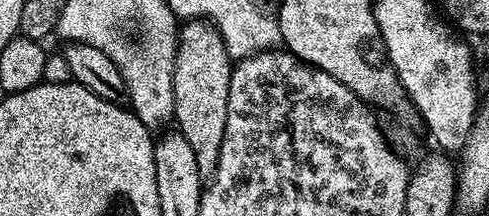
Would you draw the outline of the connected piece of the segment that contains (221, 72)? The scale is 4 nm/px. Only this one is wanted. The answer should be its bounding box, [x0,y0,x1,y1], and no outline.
[173,19,232,180]

